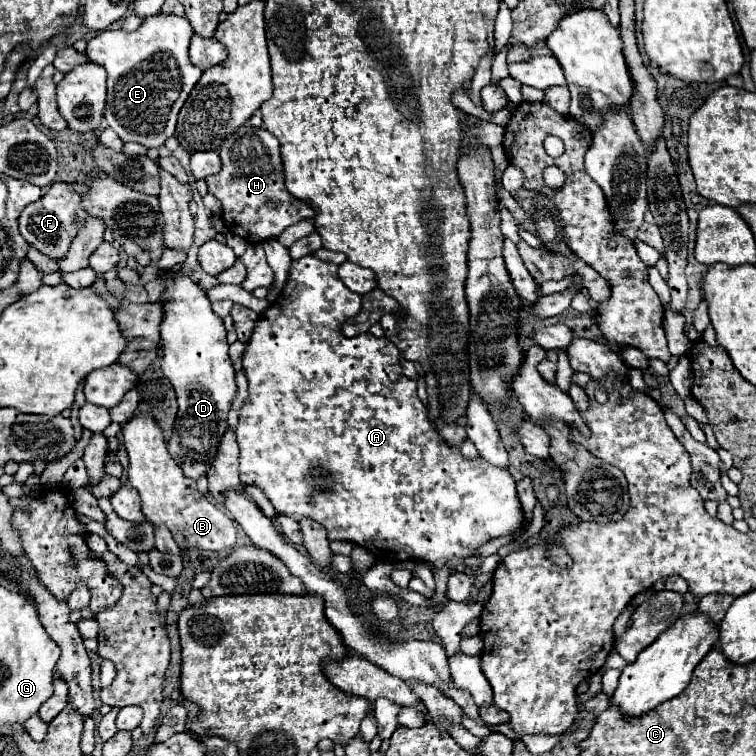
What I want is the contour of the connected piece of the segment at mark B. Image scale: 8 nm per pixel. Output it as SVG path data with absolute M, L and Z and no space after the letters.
M138 413L122 425L124 447L130 457L128 483L142 497L142 513L152 525L166 525L180 549L208 549L224 551L236 543L236 525L234 521L210 503L196 487L194 479L186 479L182 469L170 457L164 433L152 415Z

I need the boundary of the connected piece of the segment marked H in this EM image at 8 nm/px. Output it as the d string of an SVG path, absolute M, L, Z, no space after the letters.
M242 125L224 141L220 159L222 171L214 177L208 177L206 183L208 191L220 199L224 221L234 235L246 239L248 243L262 243L276 239L286 227L314 217L314 209L306 201L298 201L288 193L284 185L284 167L280 159L278 139L266 129L248 127L246 131L246 125Z

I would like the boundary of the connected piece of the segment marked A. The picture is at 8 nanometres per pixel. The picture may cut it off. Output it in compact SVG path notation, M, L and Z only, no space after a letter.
M304 255L298 261L292 261L288 281L276 301L260 313L260 319L254 327L254 333L246 345L242 367L248 375L248 397L240 409L240 421L236 427L238 445L240 445L240 483L254 485L264 491L270 503L276 509L276 515L288 515L294 521L310 519L326 527L330 541L352 541L356 545L366 547L376 561L408 561L418 559L426 561L432 567L450 567L462 565L466 557L470 557L476 547L490 541L492 537L500 537L506 533L514 533L522 529L522 507L514 489L512 475L496 465L486 463L482 457L466 459L458 447L450 447L434 429L428 419L428 409L416 395L416 381L408 379L400 371L400 351L386 337L378 339L370 333L356 335L352 339L344 337L340 327L342 323L354 318L362 308L362 296L352 293L338 277L338 265L320 261L314 255Z

